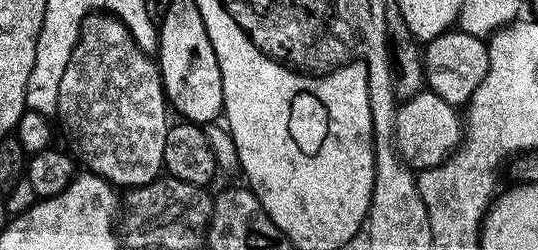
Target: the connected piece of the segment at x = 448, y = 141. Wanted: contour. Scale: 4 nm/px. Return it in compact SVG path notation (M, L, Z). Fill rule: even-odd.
M427 89L406 98L395 114L396 153L406 164L417 169L444 164L462 142L463 121L457 113L447 100Z

